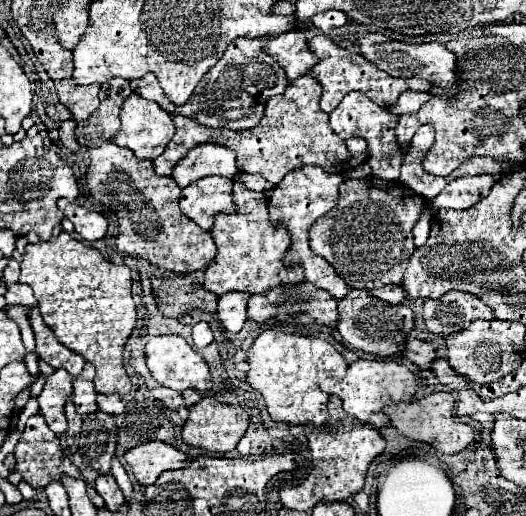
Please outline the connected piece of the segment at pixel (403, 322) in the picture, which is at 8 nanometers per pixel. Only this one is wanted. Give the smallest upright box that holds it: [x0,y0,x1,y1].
[338,289,414,357]

